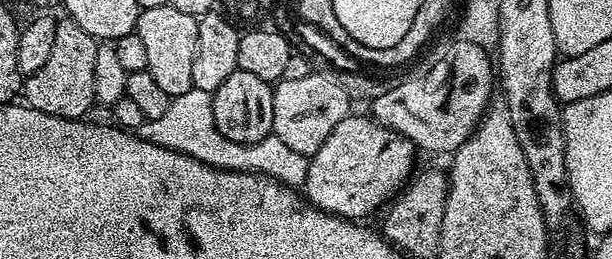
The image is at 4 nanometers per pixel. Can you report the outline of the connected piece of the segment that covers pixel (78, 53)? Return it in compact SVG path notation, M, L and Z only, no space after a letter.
M69 18L58 20L56 38L52 41L52 50L44 66L36 74L25 77L22 81L21 99L30 108L44 114L56 114L56 118L69 120L83 119L95 107L96 90L96 50L99 41L88 30L80 30L76 22Z

